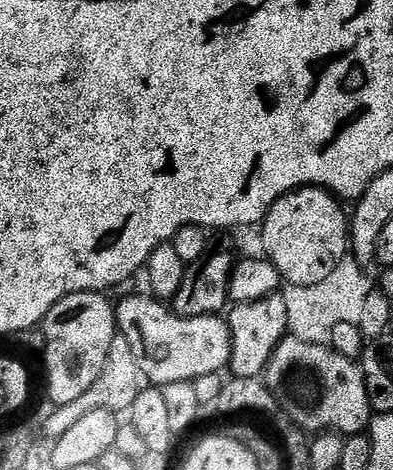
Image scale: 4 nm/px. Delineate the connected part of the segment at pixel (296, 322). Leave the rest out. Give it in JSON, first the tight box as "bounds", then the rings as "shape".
{"bounds":[282,259,373,345],"shape":[[[345,259],[321,283],[312,285],[292,285],[282,294],[285,307],[289,310],[287,328],[290,336],[301,339],[305,343],[322,345],[330,342],[333,329],[339,323],[358,325],[362,313],[365,312],[365,299],[373,291],[373,281],[367,278],[368,270],[354,259]]]}

